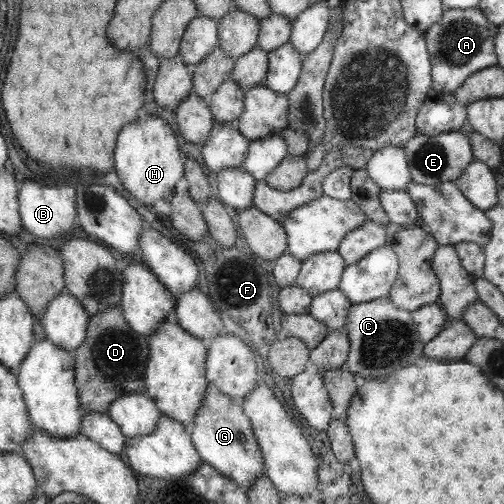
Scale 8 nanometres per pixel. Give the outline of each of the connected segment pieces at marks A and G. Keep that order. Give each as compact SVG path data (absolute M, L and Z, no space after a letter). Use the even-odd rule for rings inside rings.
M479 8L444 9L437 23L425 32L428 54L432 60L432 86L437 91L455 91L469 75L497 64L495 37L497 27Z
M210 383L207 386L207 393L199 412L193 419L191 427L188 428L191 442L200 454L202 462L212 465L217 472L221 473L221 476L236 481L247 490L253 486L257 478L265 474L264 456L255 438L252 422L236 400L221 393Z

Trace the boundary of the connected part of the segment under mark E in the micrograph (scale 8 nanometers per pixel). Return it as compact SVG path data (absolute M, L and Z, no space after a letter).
M465 131L446 132L435 136L417 132L405 143L403 149L407 154L411 180L417 184L436 185L445 181L454 181L462 175L474 158L472 145Z

